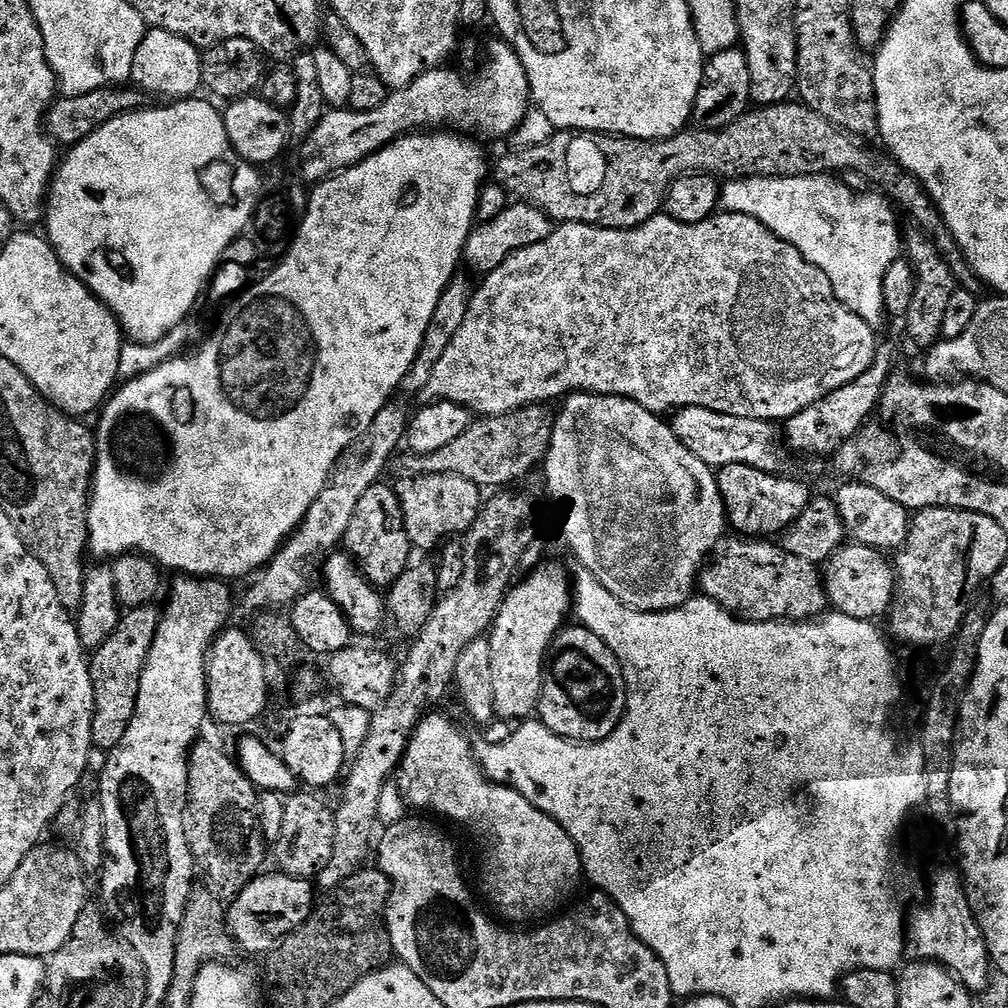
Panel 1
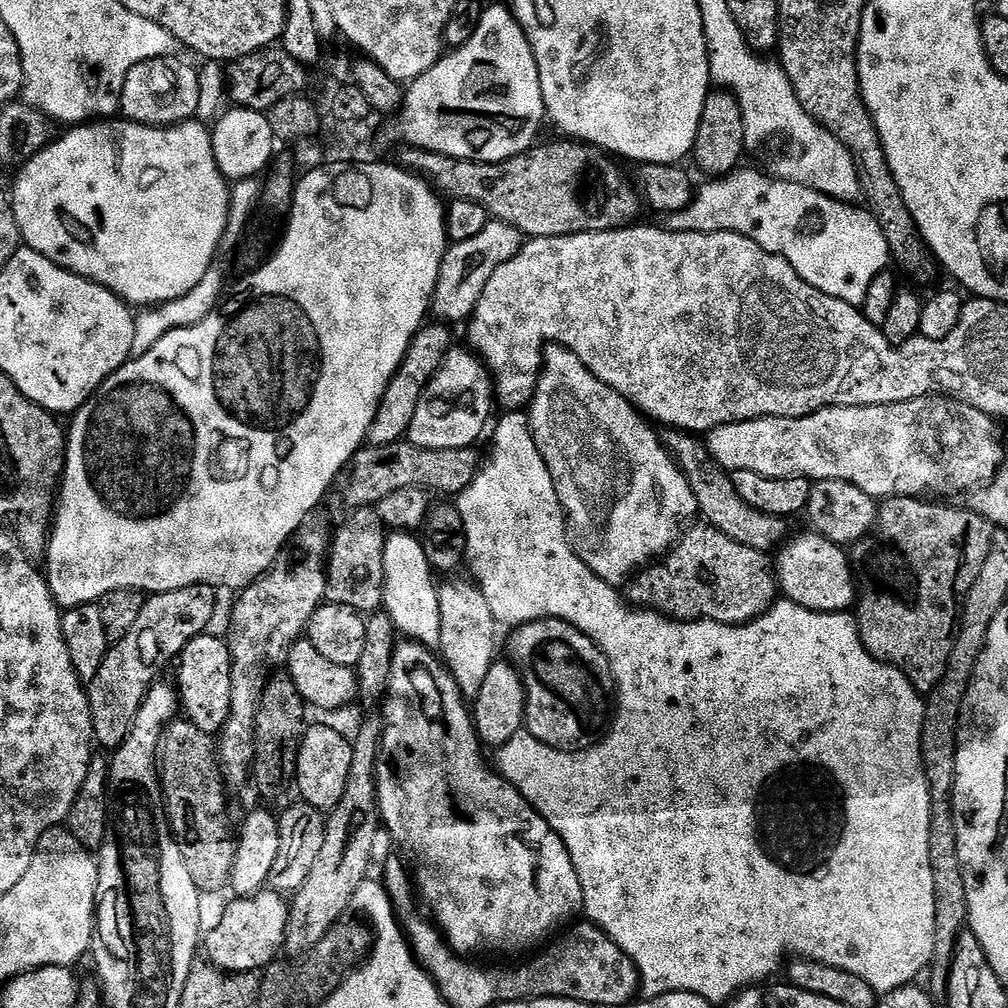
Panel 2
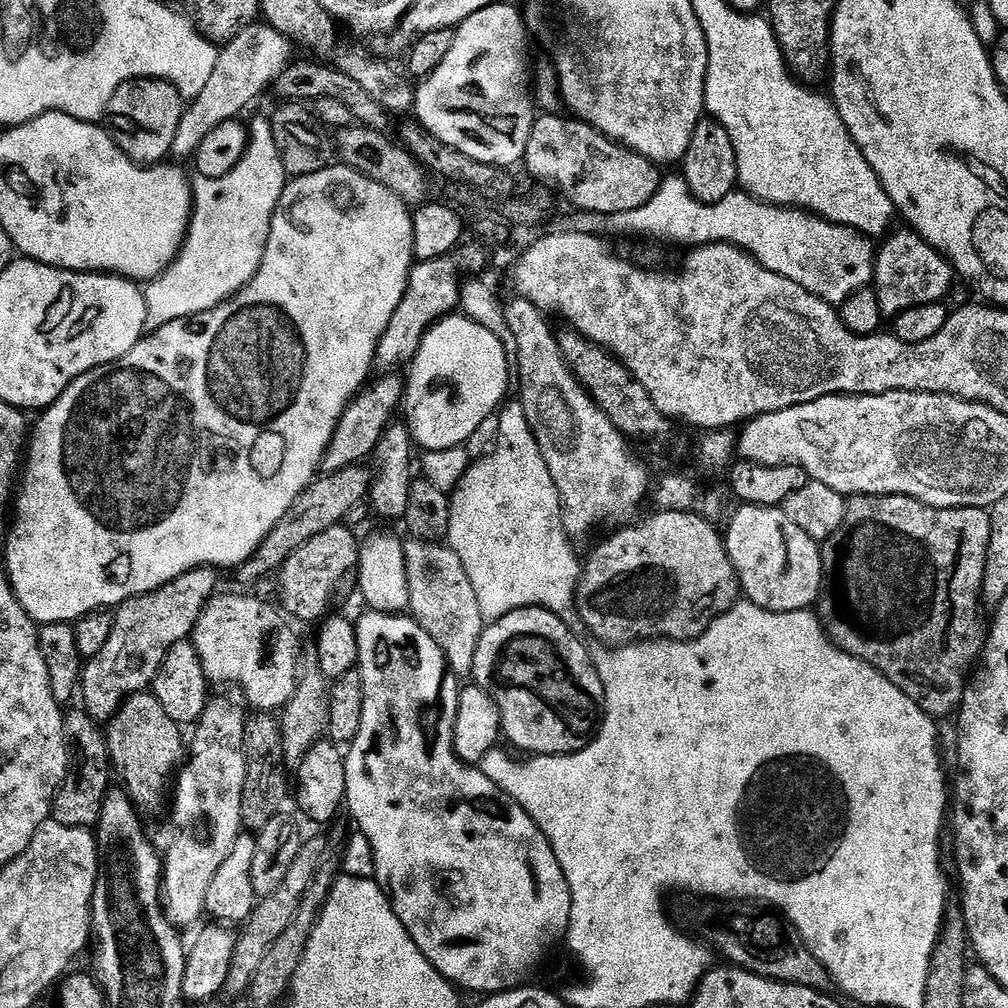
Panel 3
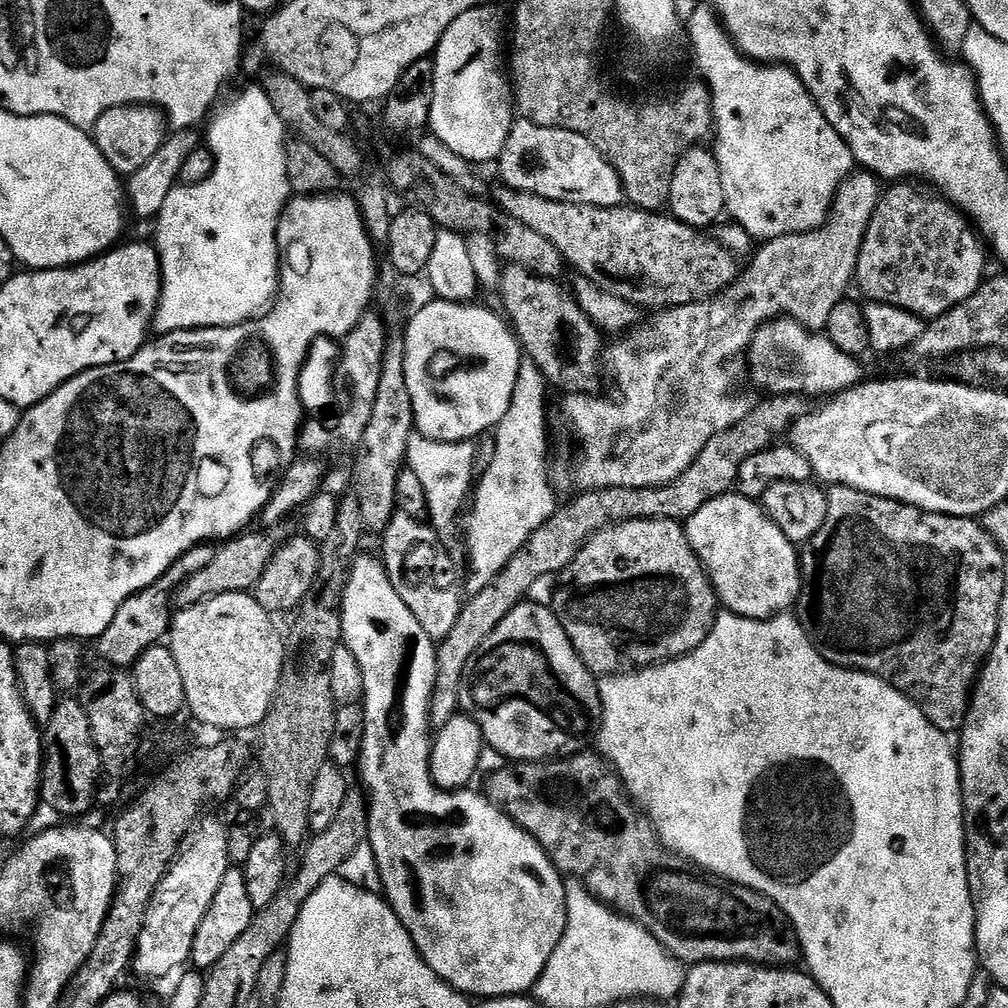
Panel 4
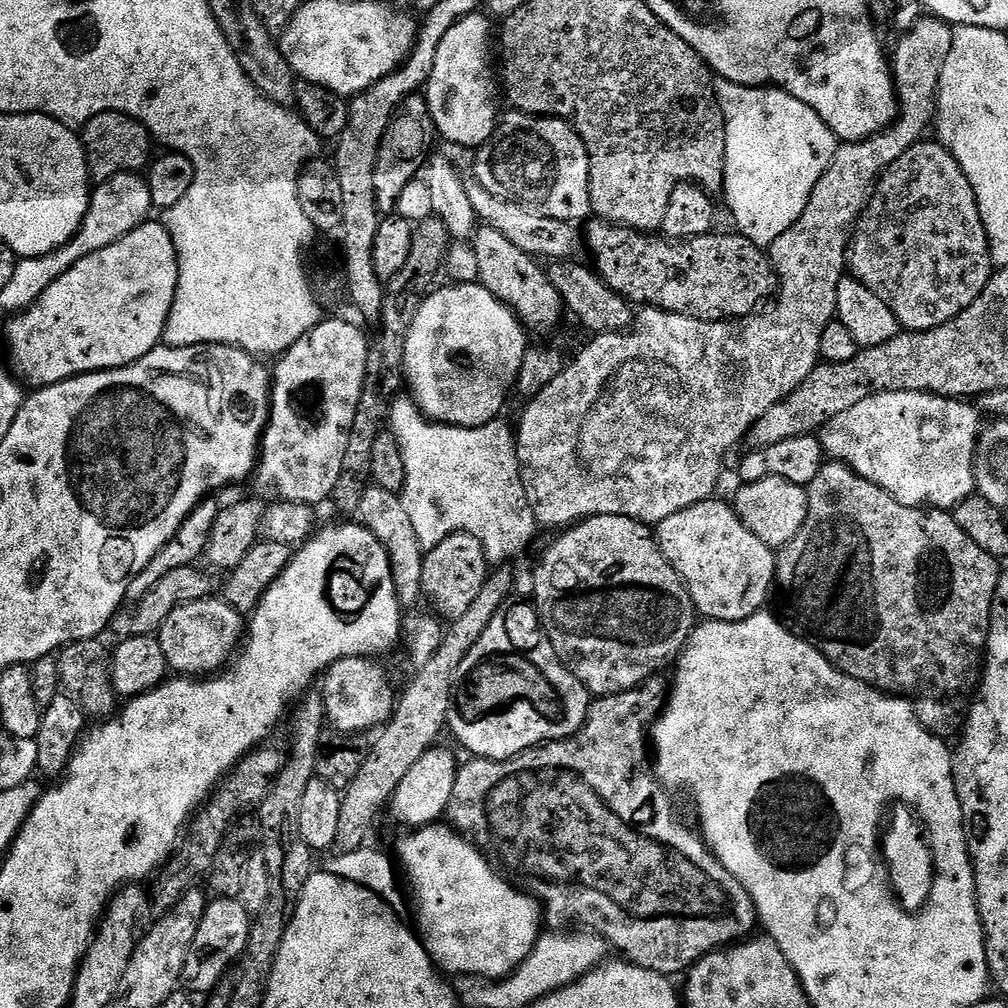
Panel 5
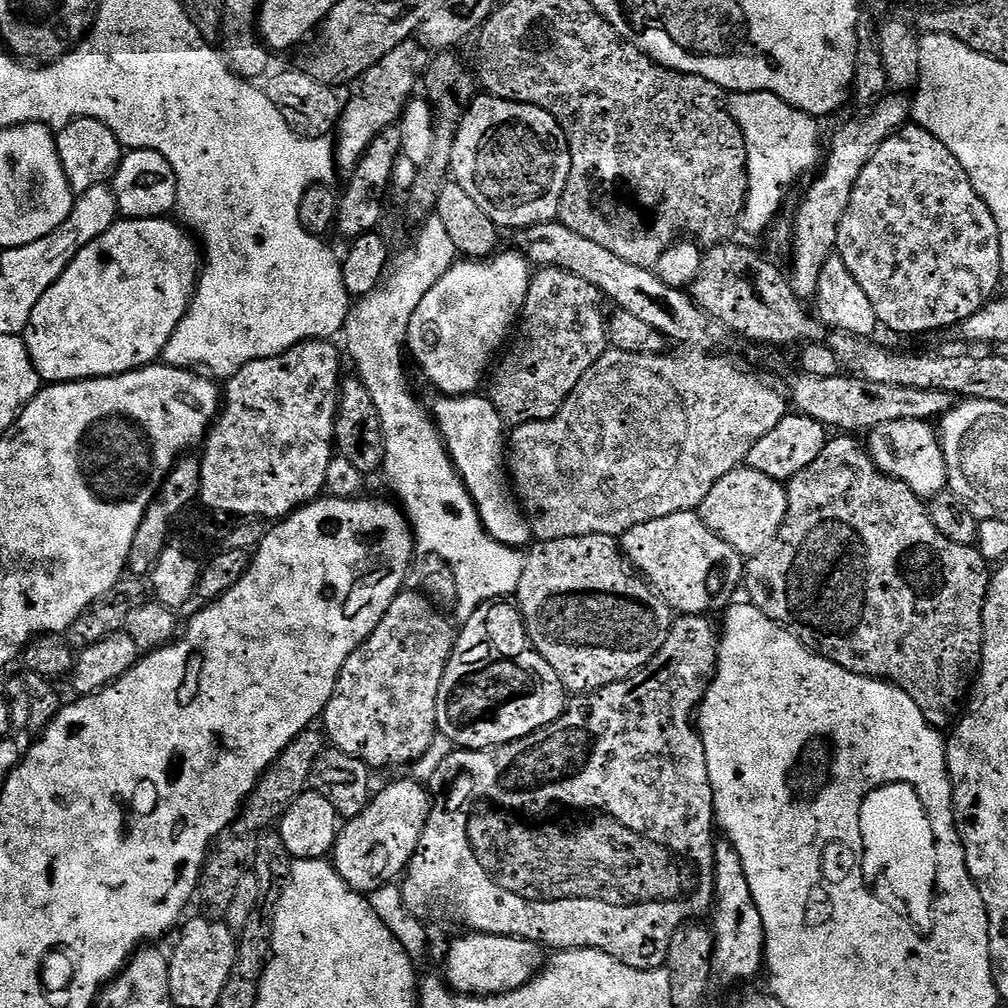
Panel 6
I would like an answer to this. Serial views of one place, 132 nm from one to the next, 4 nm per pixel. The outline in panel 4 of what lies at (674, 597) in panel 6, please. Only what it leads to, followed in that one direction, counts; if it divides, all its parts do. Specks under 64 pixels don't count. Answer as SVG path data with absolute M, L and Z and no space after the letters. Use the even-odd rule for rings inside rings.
M728 492L724 496L714 498L702 506L686 521L686 535L690 546L696 551L701 566L708 573L708 581L716 591L716 599L727 611L735 616L745 616L751 620L770 620L789 611L792 603L800 600L800 552L776 523L769 518L767 512L757 501Z

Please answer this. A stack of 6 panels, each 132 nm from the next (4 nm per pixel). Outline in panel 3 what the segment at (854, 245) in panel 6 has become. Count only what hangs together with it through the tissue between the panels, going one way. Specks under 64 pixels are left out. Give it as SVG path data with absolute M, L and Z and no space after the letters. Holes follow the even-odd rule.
M893 231L874 252L874 291L884 318L895 318L920 304L941 303L954 281L952 265L936 249L915 232L903 231Z

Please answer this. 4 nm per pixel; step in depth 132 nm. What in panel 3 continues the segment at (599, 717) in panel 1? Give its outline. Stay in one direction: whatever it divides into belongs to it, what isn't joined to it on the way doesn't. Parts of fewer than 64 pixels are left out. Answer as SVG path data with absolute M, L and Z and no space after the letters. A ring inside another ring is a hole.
M519 608L510 614L506 614L502 618L491 621L485 627L484 632L480 635L480 641L476 647L474 654L474 662L470 673L471 679L474 678L475 687L482 689L495 700L498 710L500 711L500 730L503 739L509 740L516 748L521 748L522 751L528 752L532 756L572 756L576 752L581 752L593 736L598 731L598 693L601 691L602 685L593 657L590 655L590 648L583 644L566 625L563 624L561 617L557 613L551 612L549 608Z

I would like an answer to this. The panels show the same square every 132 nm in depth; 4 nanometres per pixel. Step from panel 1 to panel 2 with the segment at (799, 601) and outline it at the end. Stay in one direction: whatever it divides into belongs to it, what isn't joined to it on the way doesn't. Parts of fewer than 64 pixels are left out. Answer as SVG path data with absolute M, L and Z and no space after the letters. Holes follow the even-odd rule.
M700 522L697 528L691 528L667 555L627 581L627 603L678 620L713 620L719 624L747 624L764 615L778 596L769 557L750 550L750 546L742 546L742 542L734 542L734 538L726 538L726 534L707 523Z

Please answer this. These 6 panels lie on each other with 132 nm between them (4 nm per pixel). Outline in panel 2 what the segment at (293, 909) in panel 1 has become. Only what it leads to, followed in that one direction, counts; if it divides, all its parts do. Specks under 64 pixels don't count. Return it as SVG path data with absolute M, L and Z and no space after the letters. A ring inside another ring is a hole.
M261 890L252 896L236 898L233 901L233 904L225 906L220 921L209 932L207 929L203 937L203 951L208 951L207 963L221 972L259 973L273 963L281 951L289 901L281 893L271 890Z

